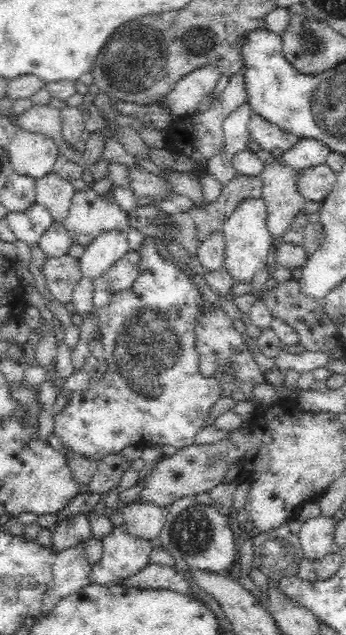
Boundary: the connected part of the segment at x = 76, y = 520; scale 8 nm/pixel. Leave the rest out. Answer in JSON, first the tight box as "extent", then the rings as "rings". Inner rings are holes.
{"extent":[52,514,91,553],"rings":[[[77,514],[56,523],[52,529],[52,546],[58,553],[91,538],[91,523],[87,514]]]}

